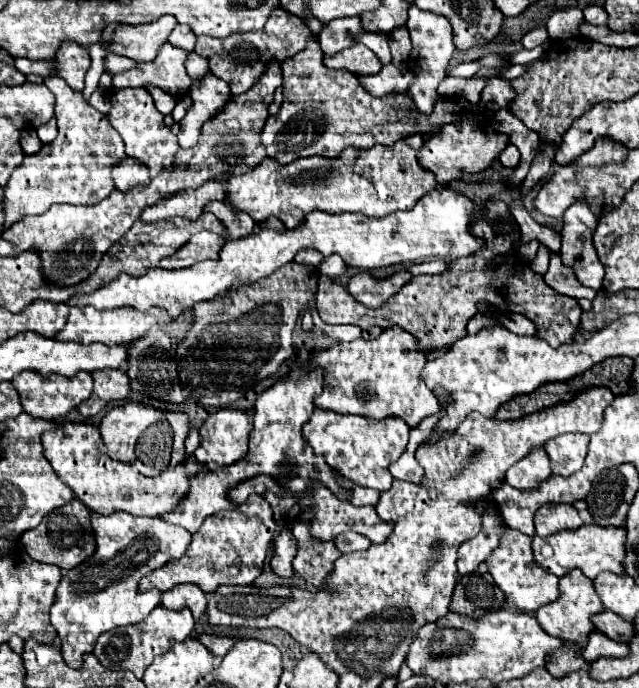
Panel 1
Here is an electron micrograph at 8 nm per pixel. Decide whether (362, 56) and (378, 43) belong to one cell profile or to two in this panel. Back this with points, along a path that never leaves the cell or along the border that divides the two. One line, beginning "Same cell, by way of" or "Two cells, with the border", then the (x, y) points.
Two cells, with the border (356, 41), (373, 51), (383, 65)

